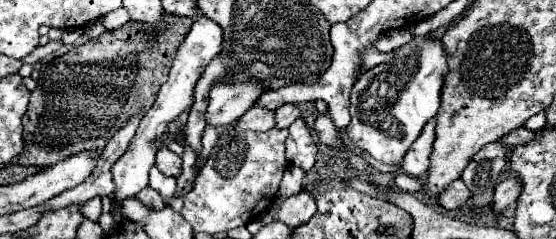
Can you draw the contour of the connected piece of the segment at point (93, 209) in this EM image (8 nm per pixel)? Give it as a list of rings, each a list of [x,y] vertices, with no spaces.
[[[92,198],[92,200],[84,202],[84,204],[80,204],[78,210],[80,210],[80,214],[84,214],[84,218],[88,218],[92,222],[98,222],[100,210],[102,210],[102,202],[100,202],[100,198]]]

